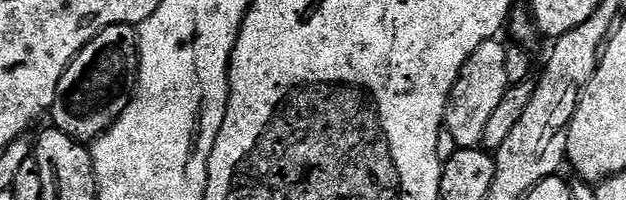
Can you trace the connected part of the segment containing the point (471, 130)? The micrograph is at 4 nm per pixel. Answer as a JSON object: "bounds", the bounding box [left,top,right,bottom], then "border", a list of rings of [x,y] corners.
{"bounds":[444,39,511,149],"border":[[[498,39],[485,41],[480,43],[480,47],[476,47],[476,51],[472,51],[456,79],[454,90],[450,93],[444,126],[452,131],[460,149],[477,149],[481,146],[484,127],[488,127],[488,119],[492,119],[500,99],[504,99],[506,90],[511,86],[508,74],[504,71],[507,46],[500,42]]]}

